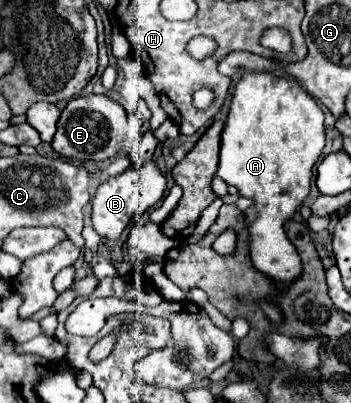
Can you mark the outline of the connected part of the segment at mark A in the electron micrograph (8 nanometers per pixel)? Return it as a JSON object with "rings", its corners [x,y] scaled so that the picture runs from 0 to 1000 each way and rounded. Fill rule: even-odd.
{"rings":[[[704,179],[687,189],[687,199],[675,203],[670,213],[670,233],[664,233],[664,253],[658,253],[658,273],[652,273],[652,293],[647,293],[647,308],[641,308],[641,323],[635,323],[635,347],[630,347],[630,397],[624,397],[624,422],[618,422],[618,437],[630,437],[647,457],[664,457],[675,462],[681,481],[698,486],[698,491],[715,491],[721,496],[721,511],[709,511],[698,521],[698,566],[709,571],[709,635],[715,635],[715,650],[721,660],[749,675],[761,690],[772,690],[783,705],[795,710],[818,710],[818,705],[835,705],[858,675],[863,675],[863,660],[858,660],[858,640],[840,620],[840,610],[829,605],[829,596],[818,591],[812,581],[812,551],[852,521],[852,511],[863,506],[863,496],[880,486],[880,471],[886,471],[886,422],[897,412],[897,402],[909,397],[915,377],[926,367],[926,313],[920,313],[920,273],[903,263],[903,253],[840,203],[840,199],[818,199],[818,194],[801,194],[801,189],[783,189],[783,184],[761,184],[761,179]]]}

